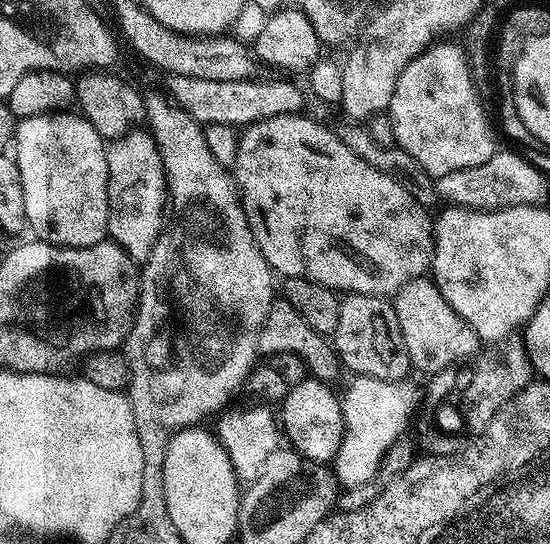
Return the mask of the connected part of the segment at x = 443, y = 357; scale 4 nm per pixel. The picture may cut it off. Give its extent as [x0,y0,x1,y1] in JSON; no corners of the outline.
[394,276,478,375]

